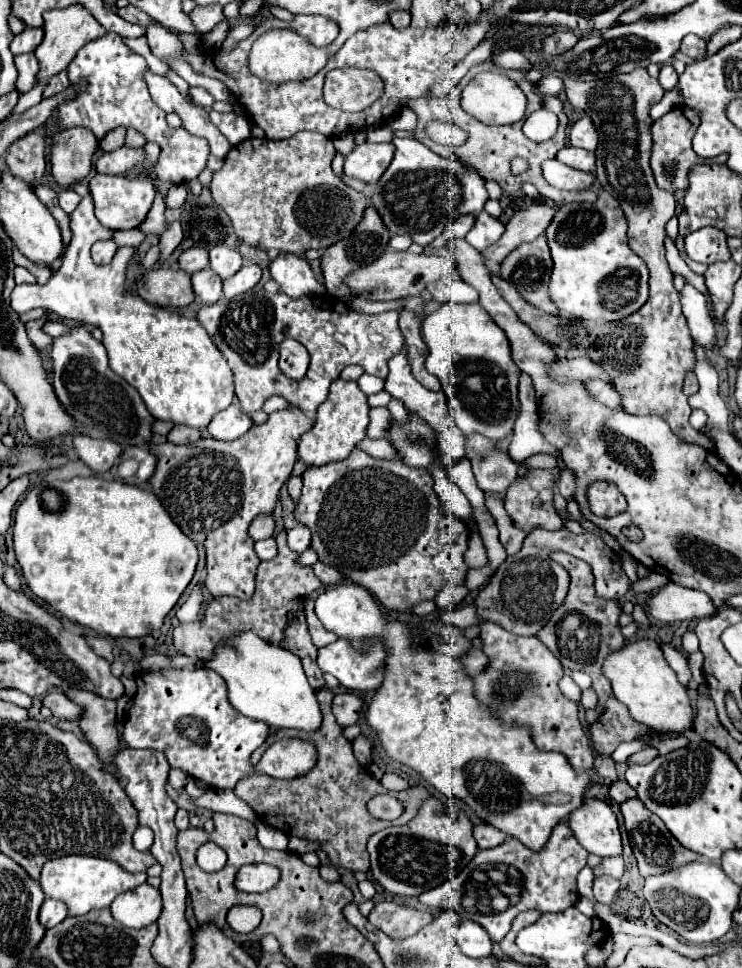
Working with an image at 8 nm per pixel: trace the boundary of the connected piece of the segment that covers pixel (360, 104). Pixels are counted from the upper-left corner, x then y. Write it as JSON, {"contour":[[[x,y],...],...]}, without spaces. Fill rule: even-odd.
{"contour":[[[334,69],[324,79],[324,101],[342,111],[362,111],[382,95],[382,79],[366,69]]]}

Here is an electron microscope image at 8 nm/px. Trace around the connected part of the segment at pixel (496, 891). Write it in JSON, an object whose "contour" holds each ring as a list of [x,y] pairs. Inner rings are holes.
{"contour":[[[560,821],[542,851],[532,851],[516,837],[508,837],[506,843],[484,849],[454,877],[434,887],[434,891],[422,893],[418,899],[428,909],[452,909],[462,919],[472,919],[482,925],[492,941],[502,941],[510,931],[512,921],[522,911],[564,911],[580,899],[576,889],[576,875],[586,865],[588,851],[576,843],[574,833],[566,821]]]}

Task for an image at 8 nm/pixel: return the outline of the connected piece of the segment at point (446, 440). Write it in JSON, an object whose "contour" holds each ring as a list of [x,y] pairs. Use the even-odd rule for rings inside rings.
{"contour":[[[406,349],[400,351],[396,357],[392,357],[390,363],[388,363],[388,367],[390,367],[390,373],[388,373],[388,377],[386,377],[386,387],[384,387],[388,392],[382,391],[378,394],[368,396],[370,408],[387,407],[387,402],[390,402],[392,397],[394,397],[394,399],[400,399],[400,401],[406,405],[406,409],[418,413],[426,423],[430,423],[430,427],[434,427],[434,431],[436,431],[436,435],[438,435],[440,461],[442,461],[446,467],[452,467],[452,465],[456,465],[458,461],[466,459],[464,435],[462,435],[462,431],[458,429],[458,425],[454,423],[454,417],[450,415],[450,407],[448,407],[448,403],[446,403],[446,395],[444,395],[444,393],[428,391],[426,387],[422,387],[422,385],[412,377],[410,365],[408,365],[408,361],[406,361]]]}

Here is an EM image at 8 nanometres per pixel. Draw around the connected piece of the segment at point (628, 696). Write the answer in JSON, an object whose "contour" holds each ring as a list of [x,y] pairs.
{"contour":[[[648,637],[628,641],[618,651],[606,655],[602,673],[610,679],[614,697],[628,707],[634,721],[664,733],[682,733],[692,727],[692,707],[686,687],[678,683],[674,669],[670,669],[670,665],[664,661],[656,641]]]}

